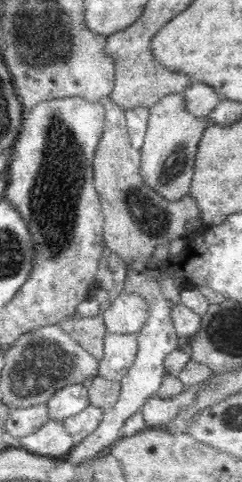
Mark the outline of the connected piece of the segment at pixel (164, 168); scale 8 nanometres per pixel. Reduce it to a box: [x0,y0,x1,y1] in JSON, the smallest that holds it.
[139,93,210,201]

